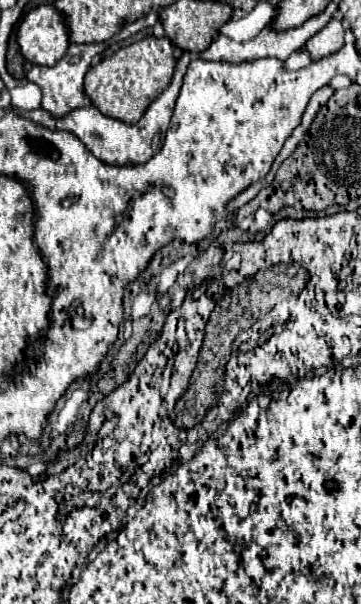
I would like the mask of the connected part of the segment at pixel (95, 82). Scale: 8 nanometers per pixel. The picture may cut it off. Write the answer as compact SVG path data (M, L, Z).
M146 36L144 40L120 48L114 56L104 58L100 64L92 66L86 74L84 88L92 104L104 116L122 120L126 124L136 124L144 116L146 108L168 88L174 74L174 66L174 44L166 36Z

